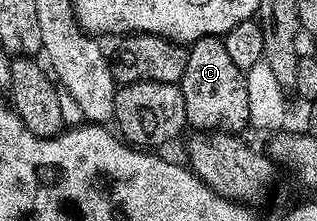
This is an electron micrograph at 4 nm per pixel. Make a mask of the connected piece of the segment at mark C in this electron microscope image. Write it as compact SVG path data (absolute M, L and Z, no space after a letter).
M203 37L187 46L186 71L179 81L186 103L188 125L196 131L239 134L249 128L250 102L246 100L245 70L230 60L220 37Z

